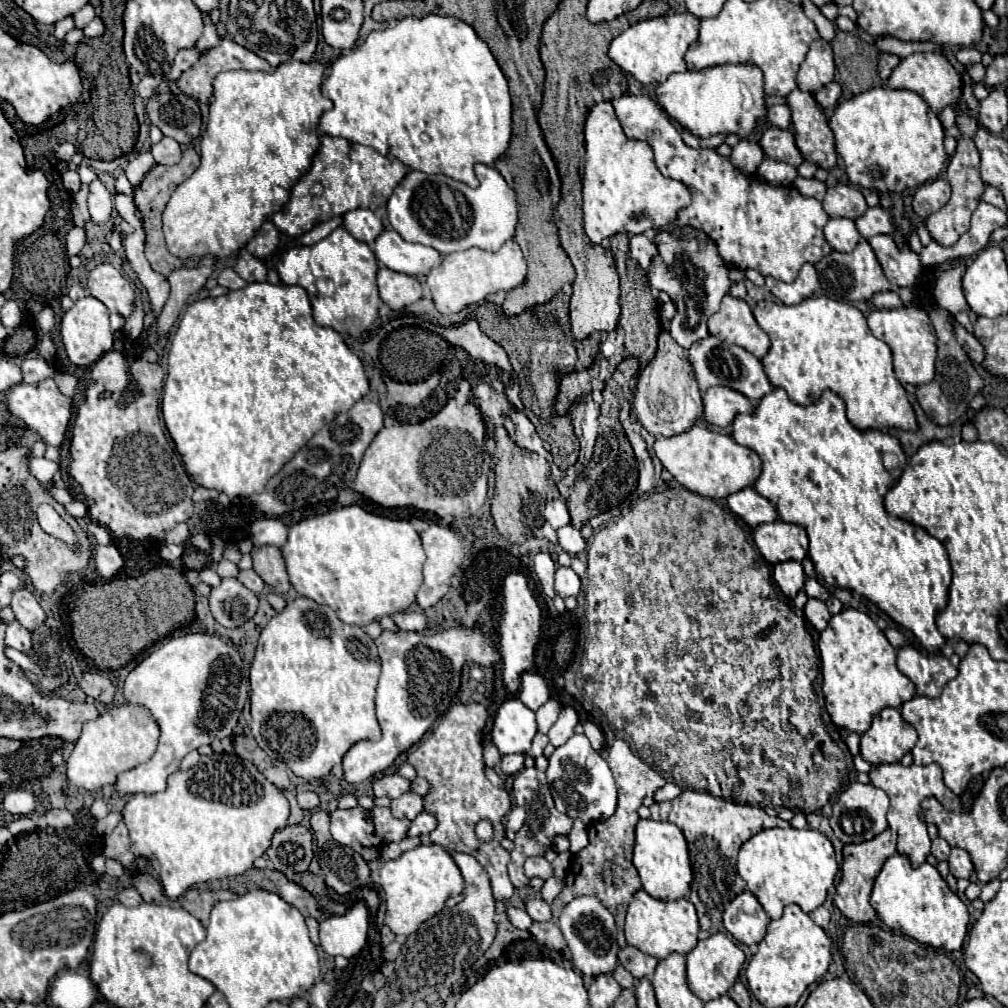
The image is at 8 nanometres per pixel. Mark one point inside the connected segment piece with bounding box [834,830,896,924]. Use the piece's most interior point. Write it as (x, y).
(862, 862)

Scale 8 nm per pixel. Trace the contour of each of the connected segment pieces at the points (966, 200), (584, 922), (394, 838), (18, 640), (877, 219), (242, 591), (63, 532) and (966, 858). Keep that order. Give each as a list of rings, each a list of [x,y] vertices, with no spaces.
[[[958,98],[958,102],[954,104],[954,110],[956,110],[956,126],[960,130],[960,138],[958,138],[956,152],[950,158],[948,170],[946,170],[946,180],[952,186],[952,196],[950,196],[946,206],[942,206],[940,210],[936,210],[934,214],[930,214],[926,218],[926,228],[932,236],[932,240],[936,240],[944,248],[956,244],[958,238],[970,228],[970,216],[976,210],[976,206],[980,202],[980,196],[982,196],[982,190],[984,190],[984,182],[980,178],[980,172],[976,170],[980,166],[980,154],[978,154],[978,148],[974,144],[974,134],[978,130],[978,120],[964,112],[966,104],[964,104],[962,98]]]
[[[578,896],[568,902],[560,914],[560,930],[572,950],[572,962],[582,974],[598,976],[604,972],[612,972],[618,964],[614,916],[596,896]]]
[[[374,806],[370,810],[370,818],[376,824],[378,834],[382,834],[382,838],[386,842],[400,842],[408,836],[410,830],[410,820],[408,818],[394,818],[390,808],[378,808]]]
[[[14,620],[14,622],[6,624],[6,644],[24,652],[24,654],[28,654],[30,648],[32,648],[30,632],[18,620]]]
[[[874,206],[868,208],[860,218],[856,218],[856,228],[866,240],[876,234],[890,234],[892,216],[882,206]]]
[[[222,578],[222,584],[212,588],[210,612],[226,628],[246,624],[258,610],[258,598],[236,578]]]
[[[42,504],[38,508],[38,522],[42,526],[44,532],[52,534],[52,536],[62,536],[62,540],[66,540],[68,544],[76,544],[76,536],[70,530],[70,526],[56,514],[56,510],[48,504]]]
[[[952,848],[950,858],[948,858],[948,864],[950,864],[950,872],[956,878],[972,878],[974,866],[972,866],[972,858],[970,858],[970,854],[966,850]]]

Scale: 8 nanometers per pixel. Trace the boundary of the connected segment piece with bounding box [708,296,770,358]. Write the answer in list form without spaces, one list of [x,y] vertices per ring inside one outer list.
[[[732,296],[722,298],[720,310],[708,318],[708,330],[712,336],[736,344],[756,358],[762,358],[770,348],[770,338],[756,324],[750,306]]]

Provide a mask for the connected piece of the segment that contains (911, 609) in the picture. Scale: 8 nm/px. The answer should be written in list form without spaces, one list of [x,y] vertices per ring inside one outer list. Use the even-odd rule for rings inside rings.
[[[774,388],[766,394],[752,414],[738,414],[732,422],[732,438],[760,456],[762,474],[756,480],[754,490],[774,502],[782,522],[804,526],[810,540],[808,556],[824,582],[868,598],[894,622],[912,630],[928,652],[938,652],[946,638],[938,632],[936,616],[944,612],[948,604],[952,570],[948,554],[936,538],[930,538],[920,526],[888,514],[884,508],[884,494],[894,486],[906,466],[906,456],[898,438],[880,430],[854,428],[846,418],[844,400],[832,390],[824,390],[814,404],[798,406],[782,388]],[[886,452],[900,458],[898,468],[884,468],[882,456]]]

